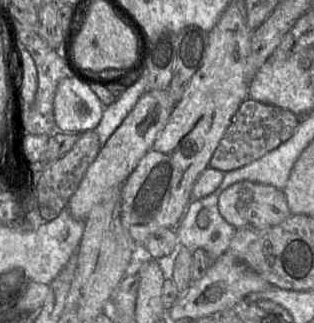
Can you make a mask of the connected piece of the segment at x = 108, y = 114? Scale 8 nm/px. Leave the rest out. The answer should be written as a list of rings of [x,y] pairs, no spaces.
[[[142,75],[139,80],[120,96],[114,103],[105,106],[100,123],[95,128],[103,146],[117,130],[124,119],[132,111],[140,97],[146,92],[147,77]]]

